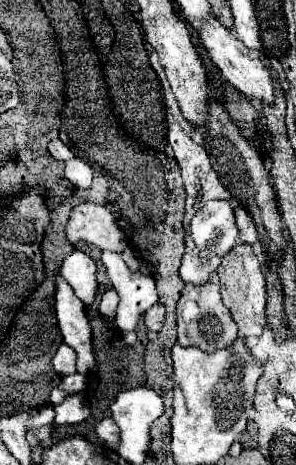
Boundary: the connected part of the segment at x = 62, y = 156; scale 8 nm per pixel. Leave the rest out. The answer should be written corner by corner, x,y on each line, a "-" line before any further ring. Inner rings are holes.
60,139
50,141
50,143
48,143
48,151
50,151
50,155
52,155
54,159
58,159
58,161
66,161
66,159
72,157
72,151
70,151

